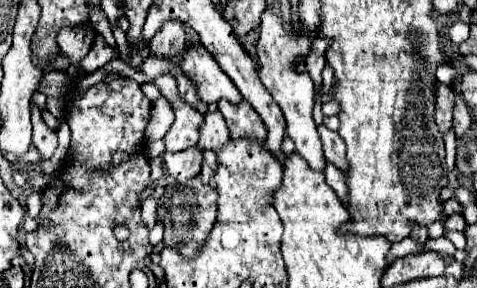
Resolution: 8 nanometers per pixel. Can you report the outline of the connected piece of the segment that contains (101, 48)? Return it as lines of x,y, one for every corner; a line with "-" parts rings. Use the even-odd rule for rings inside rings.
97,33
95,41
93,41
93,47
91,47
89,53
81,59
79,65
81,65
83,69
87,69
89,73
93,73
93,71
101,69
105,63
109,63
111,59
115,59
117,55
119,55
119,51
113,49
113,47
109,47
109,45
103,45
103,37
101,37
101,33

